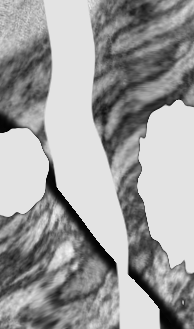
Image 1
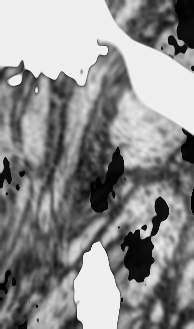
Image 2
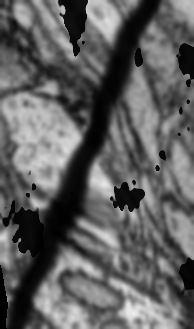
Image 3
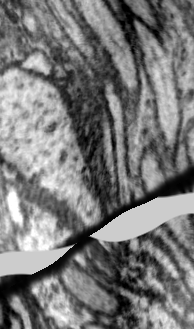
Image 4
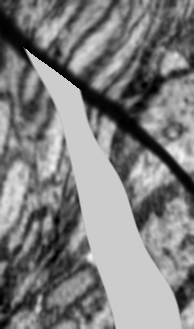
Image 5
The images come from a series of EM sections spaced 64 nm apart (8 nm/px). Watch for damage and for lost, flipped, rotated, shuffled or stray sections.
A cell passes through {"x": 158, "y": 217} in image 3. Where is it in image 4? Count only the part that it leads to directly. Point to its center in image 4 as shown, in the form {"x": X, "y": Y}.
{"x": 150, "y": 168}

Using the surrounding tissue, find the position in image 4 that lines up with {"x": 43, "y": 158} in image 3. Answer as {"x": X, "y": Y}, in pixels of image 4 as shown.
{"x": 19, "y": 130}

